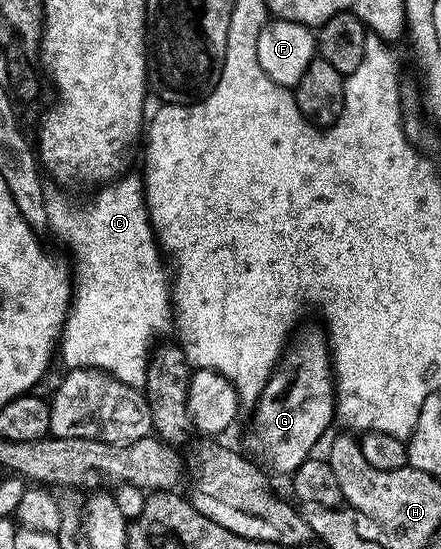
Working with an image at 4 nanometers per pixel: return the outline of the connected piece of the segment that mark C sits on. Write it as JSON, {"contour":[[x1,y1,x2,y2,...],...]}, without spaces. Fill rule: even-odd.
{"contour":[[131,175,109,183,91,201,73,201,66,193,50,189,46,194,48,229,70,245,73,265,72,304,62,329,60,357,67,370,97,369,133,387,146,384,146,364,161,333,171,332,175,312,172,308,172,277,164,254,150,226,144,185]]}

